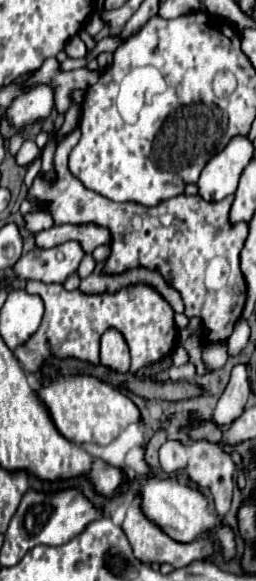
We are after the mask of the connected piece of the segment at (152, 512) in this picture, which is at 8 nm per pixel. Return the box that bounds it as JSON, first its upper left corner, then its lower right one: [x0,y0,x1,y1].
[140,478,234,558]

